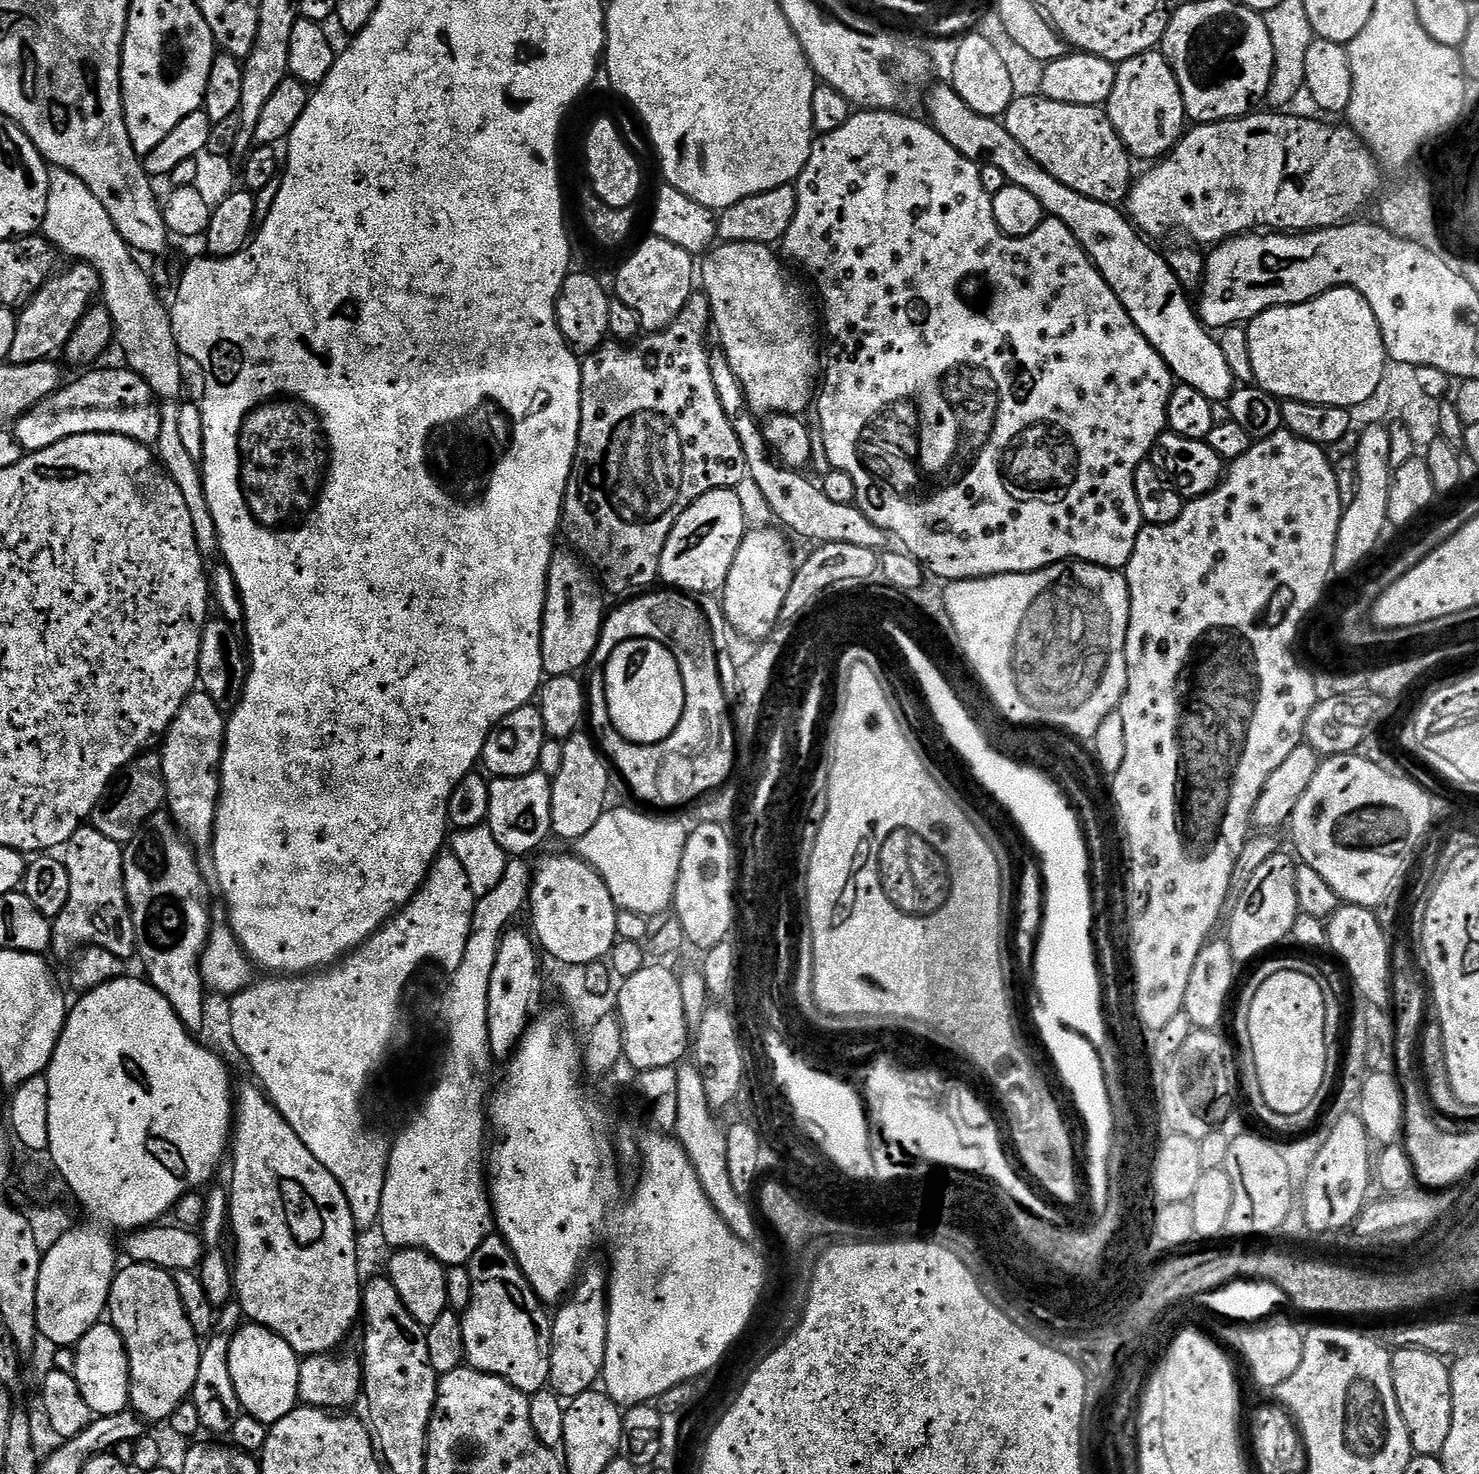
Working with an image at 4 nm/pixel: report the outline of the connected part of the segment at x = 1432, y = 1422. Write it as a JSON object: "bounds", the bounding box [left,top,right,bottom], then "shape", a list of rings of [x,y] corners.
{"bounds":[1391,1348,1454,1456],"shape":[[[1417,1348],[1395,1349],[1391,1353],[1391,1358],[1394,1394],[1398,1398],[1398,1410],[1402,1410],[1402,1422],[1406,1422],[1406,1430],[1410,1430],[1412,1451],[1418,1456],[1440,1456],[1446,1446],[1446,1437],[1450,1435],[1450,1422],[1454,1414],[1452,1374],[1449,1365],[1445,1357]]]}

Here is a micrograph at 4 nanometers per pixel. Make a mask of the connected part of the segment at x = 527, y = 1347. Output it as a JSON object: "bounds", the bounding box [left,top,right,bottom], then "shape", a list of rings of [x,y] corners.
{"bounds":[461,1234,552,1394],"shape":[[[490,1234],[474,1250],[474,1254],[466,1265],[472,1283],[470,1304],[461,1315],[462,1342],[464,1343],[464,1359],[467,1367],[494,1374],[519,1392],[531,1394],[540,1392],[548,1384],[550,1374],[550,1350],[552,1349],[552,1316],[549,1309],[536,1297],[536,1292],[526,1282],[522,1270],[516,1261],[516,1255],[510,1246],[498,1234]]]}

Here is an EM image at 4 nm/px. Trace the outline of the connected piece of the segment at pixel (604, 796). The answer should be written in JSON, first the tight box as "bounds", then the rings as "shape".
{"bounds":[550,730,609,842],"shape":[[[577,730],[563,741],[563,746],[562,770],[558,770],[558,774],[551,777],[550,818],[552,819],[552,836],[556,838],[561,836],[564,840],[578,842],[593,828],[594,822],[598,822],[598,818],[602,818],[602,814],[609,807],[609,765],[602,755],[597,741],[587,731]]]}

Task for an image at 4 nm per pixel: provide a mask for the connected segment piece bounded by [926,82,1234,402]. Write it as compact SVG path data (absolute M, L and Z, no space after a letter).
M933 83L930 91L932 93L926 96L927 119L936 132L942 134L942 138L946 138L946 142L950 142L958 154L978 165L998 166L1008 183L1022 186L1022 190L1034 194L1051 219L1062 222L1072 231L1118 298L1120 306L1126 310L1126 314L1130 314L1134 326L1138 326L1144 335L1144 343L1163 358L1167 371L1179 383L1194 386L1198 394L1206 394L1208 400L1227 401L1234 391L1230 365L1222 355L1219 339L1200 319L1193 301L1192 304L1188 301L1191 300L1189 293L1185 292L1170 270L1167 255L1163 251L1155 252L1148 245L1151 243L1117 205L1086 198L1078 194L1078 190L1070 190L1070 186L1058 182L1054 174L1030 158L1028 151L1012 137L1010 130L1006 130L997 117L983 116L970 110L951 83Z

